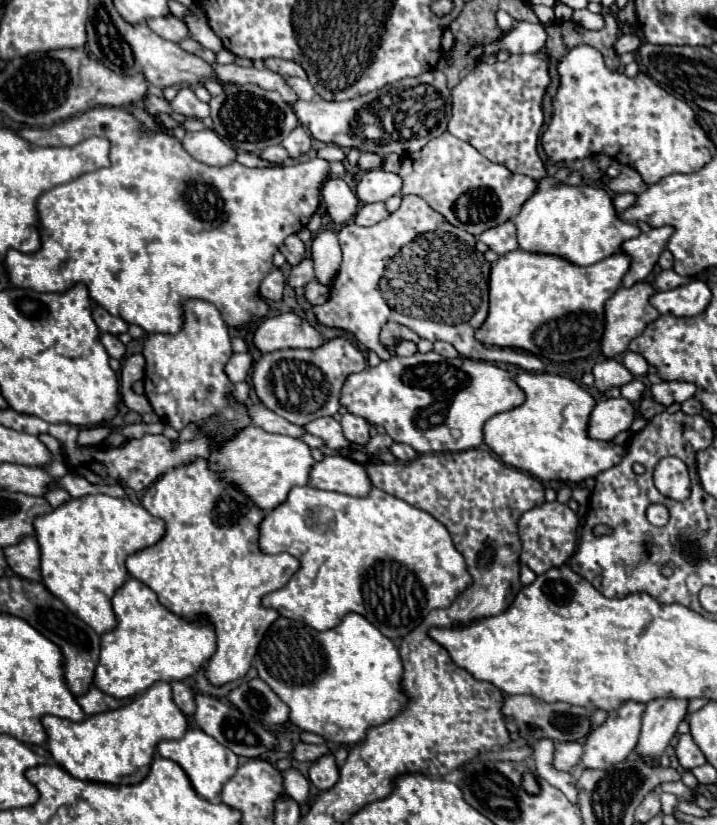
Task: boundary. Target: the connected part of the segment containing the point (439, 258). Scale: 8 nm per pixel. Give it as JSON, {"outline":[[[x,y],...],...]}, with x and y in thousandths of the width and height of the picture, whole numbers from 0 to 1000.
{"outline":[[[561,238],[555,255],[522,274],[505,276],[485,269],[471,281],[471,291],[480,313],[469,342],[460,349],[457,366],[438,371],[438,381],[452,395],[494,405],[502,417],[522,424],[533,436],[541,434],[541,424],[530,417],[530,400],[538,390],[555,390],[600,415],[628,415],[647,434],[720,441],[736,451],[759,448],[750,432],[675,419],[661,410],[664,398],[681,383],[683,320],[664,303],[658,284],[630,274],[586,238]]]}

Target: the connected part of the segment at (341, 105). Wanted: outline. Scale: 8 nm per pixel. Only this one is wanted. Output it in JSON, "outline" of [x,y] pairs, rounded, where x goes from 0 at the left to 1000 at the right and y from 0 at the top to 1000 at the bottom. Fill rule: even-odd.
{"outline":[[[505,116],[483,124],[424,124],[416,121],[407,126],[413,143],[421,153],[432,158],[432,162],[452,175],[469,175],[474,179],[491,179],[497,167],[491,162],[491,145],[497,145],[497,136],[505,131]],[[488,126],[488,133],[483,133]]]}

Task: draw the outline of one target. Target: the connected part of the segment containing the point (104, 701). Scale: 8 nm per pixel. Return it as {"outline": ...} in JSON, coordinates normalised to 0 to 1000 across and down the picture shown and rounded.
{"outline":[[[128,832],[117,844],[109,846],[109,853],[114,856],[114,861],[128,868],[128,865],[139,865],[139,863],[151,863],[151,861],[159,861],[159,858],[167,858],[173,853],[184,851],[184,846],[173,846],[173,848],[165,848],[165,846],[156,846],[151,841],[145,841],[142,836],[137,836],[134,832]]]}

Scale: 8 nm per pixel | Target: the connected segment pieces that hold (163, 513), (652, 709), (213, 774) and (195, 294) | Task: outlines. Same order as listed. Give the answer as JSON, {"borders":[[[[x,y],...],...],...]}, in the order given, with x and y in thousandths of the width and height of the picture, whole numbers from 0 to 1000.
{"borders":[[[[285,555],[229,572],[204,592],[198,613],[232,630],[232,647],[220,659],[184,672],[176,679],[179,693],[218,715],[237,742],[262,752],[285,747],[298,756],[304,788],[287,805],[287,819],[298,832],[338,822],[351,807],[368,766],[388,749],[385,739],[365,735],[365,722],[396,713],[418,681],[407,672],[363,669],[363,630],[371,621],[357,616],[329,587],[318,587]]],[[[918,846],[904,851],[895,865],[895,887],[884,914],[901,926],[912,926],[943,892],[943,882],[957,868],[957,858],[960,851],[943,846]]],[[[262,885],[257,890],[257,895],[251,897],[237,897],[237,899],[223,899],[220,902],[220,914],[226,919],[234,919],[234,921],[243,921],[245,926],[251,926],[257,931],[257,936],[262,938],[262,943],[268,945],[268,953],[271,958],[287,967],[287,970],[296,970],[301,967],[307,960],[310,960],[310,953],[315,945],[321,945],[332,931],[332,916],[310,904],[307,899],[301,899],[296,892],[290,892],[287,887],[282,885]]],[[[151,128],[120,133],[109,141],[100,141],[100,143],[95,143],[89,148],[81,148],[70,155],[33,155],[28,160],[28,165],[36,167],[45,175],[53,175],[53,177],[103,177],[103,175],[109,175],[109,172],[114,172],[126,165],[142,165],[142,167],[151,167],[156,172],[156,182],[153,182],[156,201],[134,206],[134,208],[114,211],[112,216],[106,216],[95,223],[75,225],[73,230],[61,233],[53,240],[53,259],[56,259],[56,274],[59,274],[59,301],[47,308],[33,308],[33,305],[25,305],[25,303],[11,305],[8,327],[11,327],[14,342],[25,349],[42,349],[42,352],[50,352],[50,354],[92,354],[103,344],[117,342],[123,347],[126,361],[131,366],[137,366],[142,373],[148,373],[159,383],[167,383],[179,393],[192,393],[206,405],[212,405],[212,402],[245,405],[254,398],[254,390],[257,390],[254,371],[257,371],[259,364],[268,364],[268,361],[287,364],[287,366],[298,368],[307,376],[312,390],[321,398],[335,398],[335,395],[346,393],[351,383],[368,385],[377,378],[377,371],[374,371],[371,364],[363,361],[360,349],[363,349],[363,342],[368,339],[368,335],[379,325],[379,320],[377,320],[379,310],[404,284],[418,281],[430,272],[430,267],[435,264],[435,259],[446,250],[446,228],[449,228],[452,218],[460,216],[457,196],[446,194],[446,192],[435,192],[430,196],[418,196],[418,199],[410,199],[410,201],[396,201],[396,204],[343,204],[332,196],[310,201],[310,204],[296,204],[296,201],[287,201],[287,199],[271,194],[254,179],[254,175],[245,167],[240,167],[234,162],[226,162],[226,160],[201,160],[195,148],[181,136],[167,133],[167,131],[151,131]]]]}

